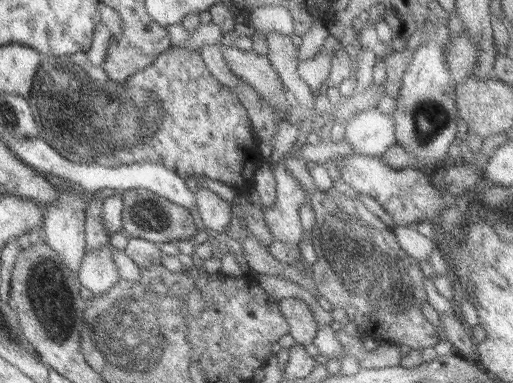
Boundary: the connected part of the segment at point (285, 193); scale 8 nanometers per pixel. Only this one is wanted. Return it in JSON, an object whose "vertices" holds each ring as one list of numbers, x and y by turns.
{"vertices":[[281,157,274,166,271,166,275,182,275,199,271,206,261,207,260,210,263,213,263,222,267,223,267,230,269,230,271,236,281,243,297,245,302,235,297,210,301,205,307,203,308,199,305,190,302,188,303,184,291,177,284,166,284,162,285,157]]}

